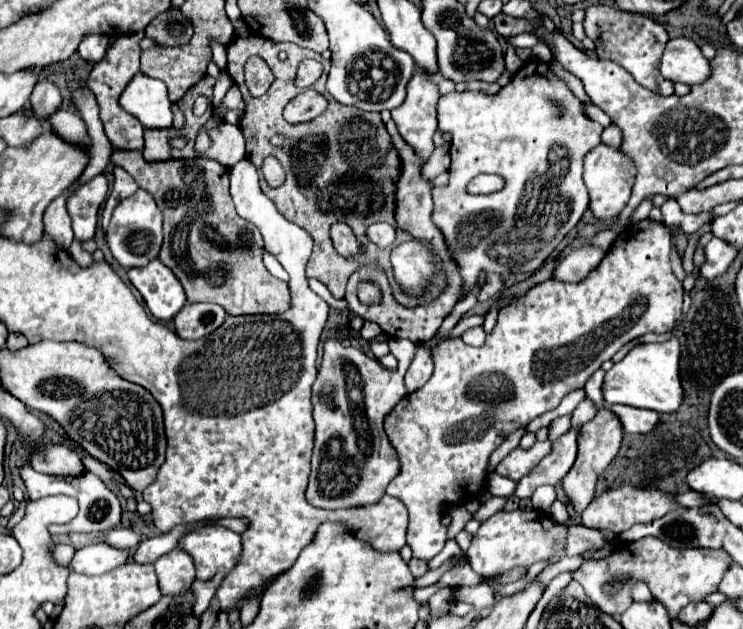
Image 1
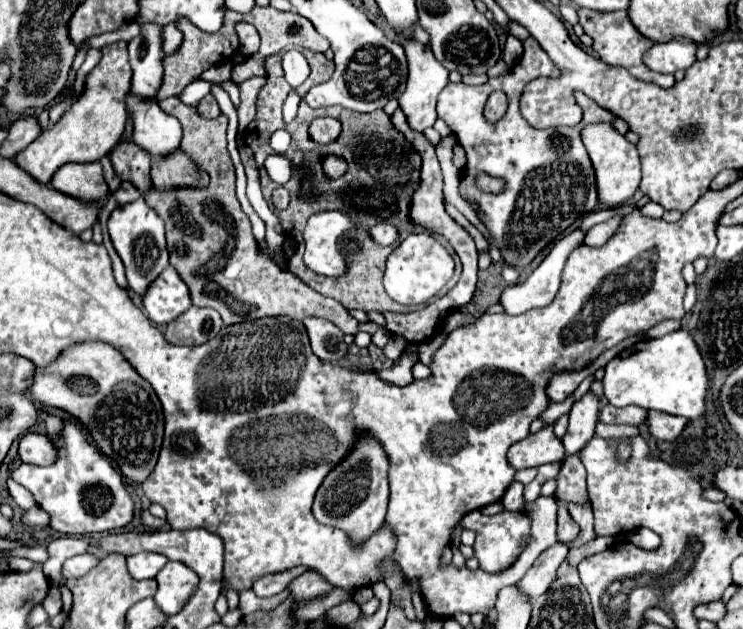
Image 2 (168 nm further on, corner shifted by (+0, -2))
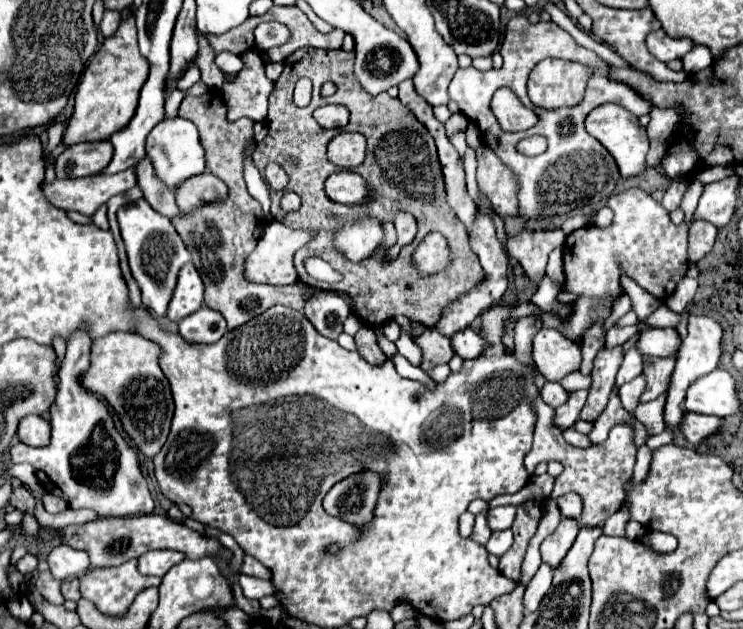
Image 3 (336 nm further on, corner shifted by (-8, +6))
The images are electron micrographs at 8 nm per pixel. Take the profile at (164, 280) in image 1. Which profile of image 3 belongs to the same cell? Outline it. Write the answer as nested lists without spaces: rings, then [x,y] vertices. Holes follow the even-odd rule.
[[[192,262],[184,264],[178,274],[176,290],[172,294],[172,302],[168,306],[166,316],[172,322],[180,322],[188,314],[196,312],[202,306],[202,292],[204,292],[204,286],[202,286],[200,274],[196,272],[194,264]]]

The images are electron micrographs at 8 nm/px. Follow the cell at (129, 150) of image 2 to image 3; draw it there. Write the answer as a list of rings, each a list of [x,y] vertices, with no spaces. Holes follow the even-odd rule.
[[[144,156],[144,162],[138,162],[138,166],[134,168],[134,174],[136,174],[138,186],[144,192],[144,198],[148,200],[148,204],[156,212],[160,212],[160,214],[164,214],[168,218],[180,214],[180,208],[174,202],[172,190],[168,190],[168,186],[162,186],[160,178],[154,176],[152,162],[148,162],[148,156]]]

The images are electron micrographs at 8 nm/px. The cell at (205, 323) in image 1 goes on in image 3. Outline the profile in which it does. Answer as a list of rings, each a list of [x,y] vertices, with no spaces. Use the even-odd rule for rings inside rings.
[[[202,306],[200,310],[196,310],[196,314],[180,320],[178,332],[190,344],[212,344],[220,340],[228,330],[224,316],[218,310]]]

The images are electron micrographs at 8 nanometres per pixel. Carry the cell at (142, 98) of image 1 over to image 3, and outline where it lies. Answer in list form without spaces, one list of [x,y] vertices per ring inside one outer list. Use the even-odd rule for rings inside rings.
[[[180,116],[174,118],[162,118],[160,124],[156,124],[148,138],[146,138],[146,154],[152,160],[152,166],[156,170],[156,176],[168,186],[168,188],[176,188],[182,180],[202,174],[206,170],[204,166],[204,148],[200,144],[198,138],[198,130],[196,126]]]

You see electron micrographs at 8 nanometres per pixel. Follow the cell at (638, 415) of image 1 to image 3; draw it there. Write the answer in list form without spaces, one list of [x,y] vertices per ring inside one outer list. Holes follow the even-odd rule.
[[[686,412],[682,424],[678,426],[678,432],[692,444],[696,446],[700,440],[704,440],[706,436],[714,434],[720,428],[720,418],[716,416],[700,416],[700,414],[692,414]]]

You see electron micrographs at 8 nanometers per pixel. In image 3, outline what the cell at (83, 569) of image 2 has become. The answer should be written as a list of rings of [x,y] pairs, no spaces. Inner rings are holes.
[[[60,544],[48,554],[48,564],[56,580],[78,578],[84,570],[88,570],[88,554],[68,544]]]

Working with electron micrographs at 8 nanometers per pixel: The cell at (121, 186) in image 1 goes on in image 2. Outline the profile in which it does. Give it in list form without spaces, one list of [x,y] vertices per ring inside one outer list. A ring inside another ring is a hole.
[[[122,182],[120,188],[116,190],[114,198],[118,200],[118,204],[128,204],[128,202],[134,202],[140,198],[140,192],[130,184],[130,182]]]

